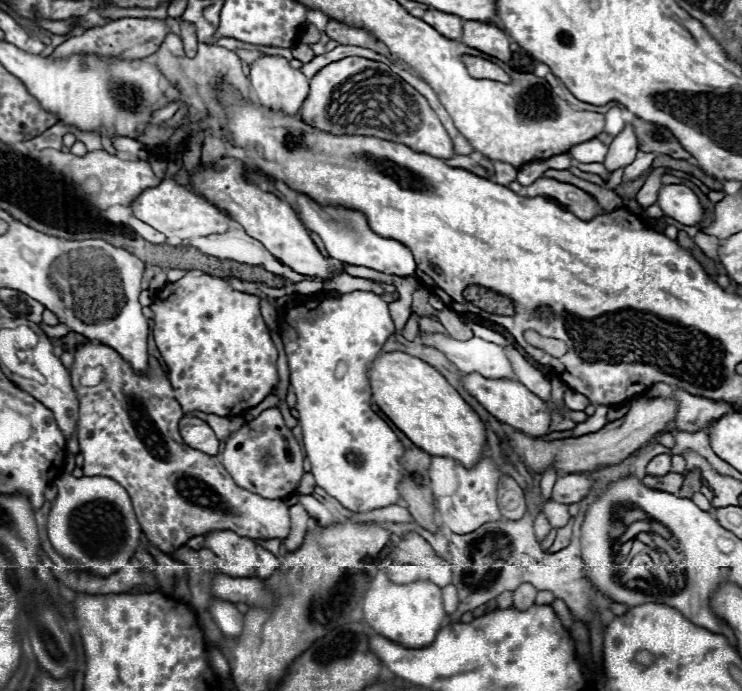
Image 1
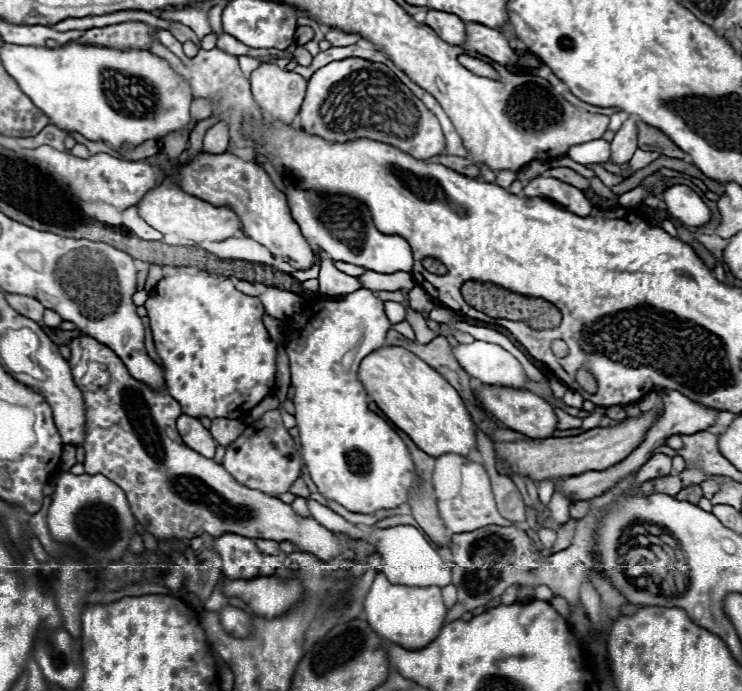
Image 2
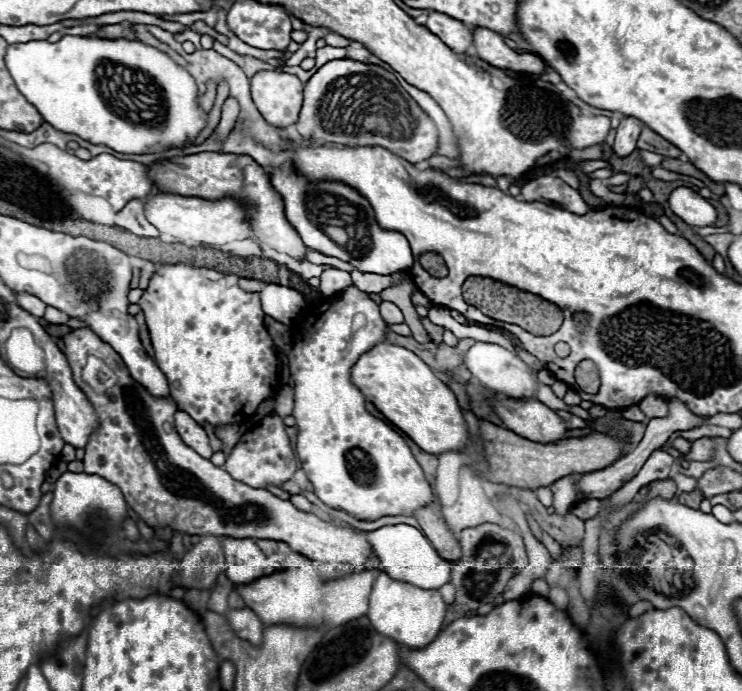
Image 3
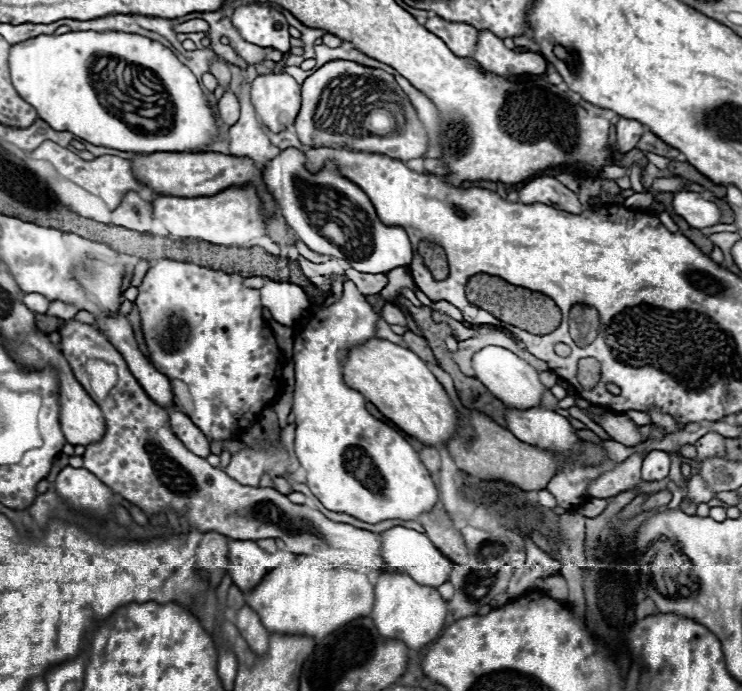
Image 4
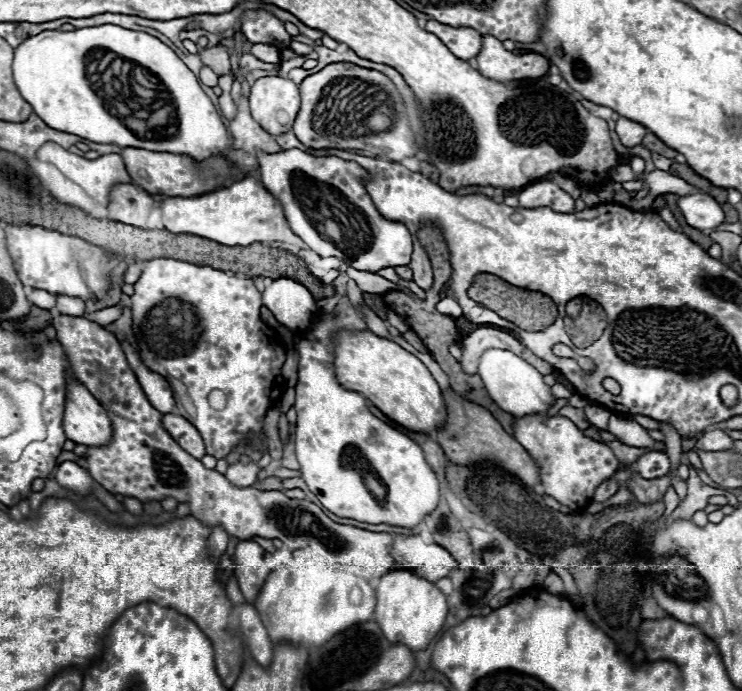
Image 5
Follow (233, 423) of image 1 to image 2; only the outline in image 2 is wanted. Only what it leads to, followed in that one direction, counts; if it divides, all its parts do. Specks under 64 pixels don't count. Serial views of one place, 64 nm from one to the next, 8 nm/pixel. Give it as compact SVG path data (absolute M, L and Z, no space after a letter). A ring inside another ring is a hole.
M216 418L216 420L212 420L212 428L210 428L210 432L212 432L214 440L216 440L220 446L228 448L228 446L230 446L230 444L244 432L244 428L246 428L246 424L240 422L240 420Z

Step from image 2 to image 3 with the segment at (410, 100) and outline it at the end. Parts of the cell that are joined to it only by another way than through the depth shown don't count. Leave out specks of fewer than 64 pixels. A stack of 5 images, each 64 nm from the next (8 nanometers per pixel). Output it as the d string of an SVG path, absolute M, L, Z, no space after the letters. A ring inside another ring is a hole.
M330 60L306 82L304 104L294 126L308 142L382 146L408 162L426 160L434 156L438 148L438 132L434 122L398 84L396 76L380 66L362 64L356 60ZM372 120L388 122L388 126L382 132L366 130L364 122Z

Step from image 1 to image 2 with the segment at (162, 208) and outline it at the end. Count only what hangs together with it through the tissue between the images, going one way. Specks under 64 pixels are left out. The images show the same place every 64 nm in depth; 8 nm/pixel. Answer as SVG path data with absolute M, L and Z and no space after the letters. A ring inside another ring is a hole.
M164 180L160 186L150 190L150 194L146 194L146 198L142 198L142 202L138 202L138 210L140 210L140 216L152 228L160 230L162 234L170 234L176 240L180 240L180 244L184 242L188 246L204 242L204 240L222 242L222 240L234 238L236 234L242 232L242 222L232 208L212 206L210 202L204 202L196 196L190 196L190 194L182 192L178 186L174 186L168 180Z

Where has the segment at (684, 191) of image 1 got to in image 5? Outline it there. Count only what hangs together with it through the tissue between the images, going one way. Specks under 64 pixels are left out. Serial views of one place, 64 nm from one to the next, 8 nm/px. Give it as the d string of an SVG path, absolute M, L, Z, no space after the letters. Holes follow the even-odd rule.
M698 192L692 196L682 196L678 200L678 208L682 210L686 222L698 230L718 228L724 224L724 210L722 206L708 194Z

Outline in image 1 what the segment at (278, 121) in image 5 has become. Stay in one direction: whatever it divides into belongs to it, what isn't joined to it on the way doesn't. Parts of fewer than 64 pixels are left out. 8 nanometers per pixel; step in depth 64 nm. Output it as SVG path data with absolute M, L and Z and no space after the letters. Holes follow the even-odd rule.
M280 56L258 58L250 70L250 82L258 104L284 114L296 114L310 88L310 80Z

